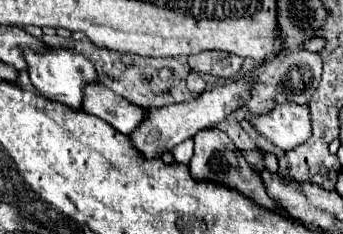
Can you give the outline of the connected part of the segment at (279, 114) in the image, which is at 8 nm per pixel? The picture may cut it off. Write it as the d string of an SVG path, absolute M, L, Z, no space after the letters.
M296 103L276 105L272 111L264 115L250 117L248 123L256 129L256 133L260 133L284 151L300 145L312 133L308 107Z

